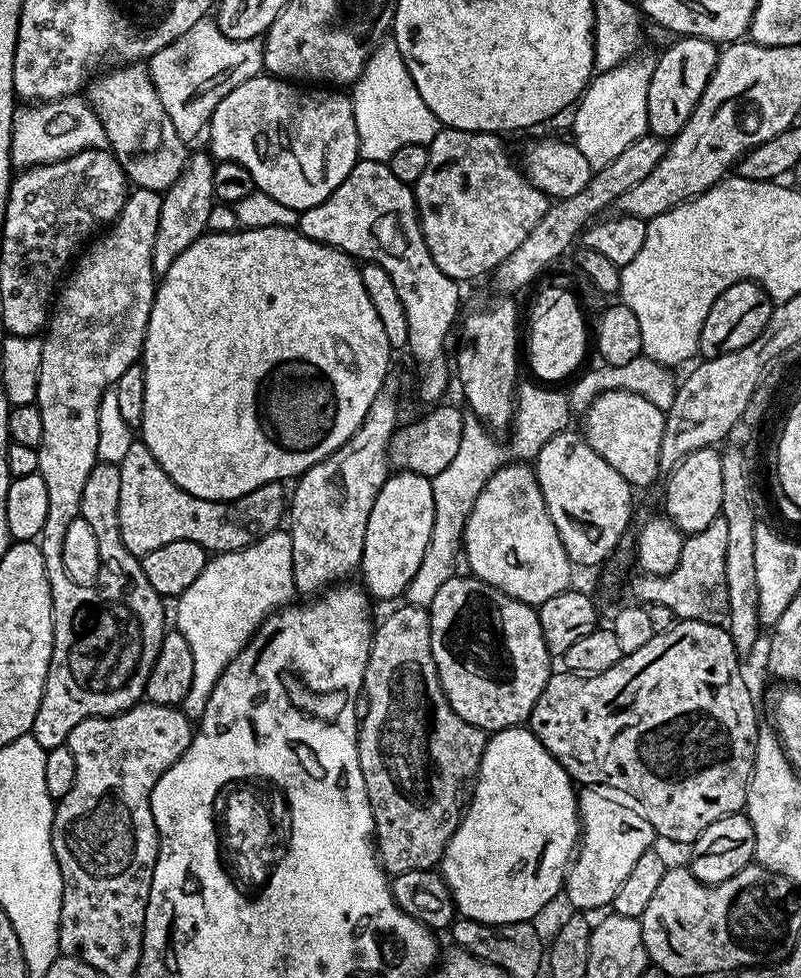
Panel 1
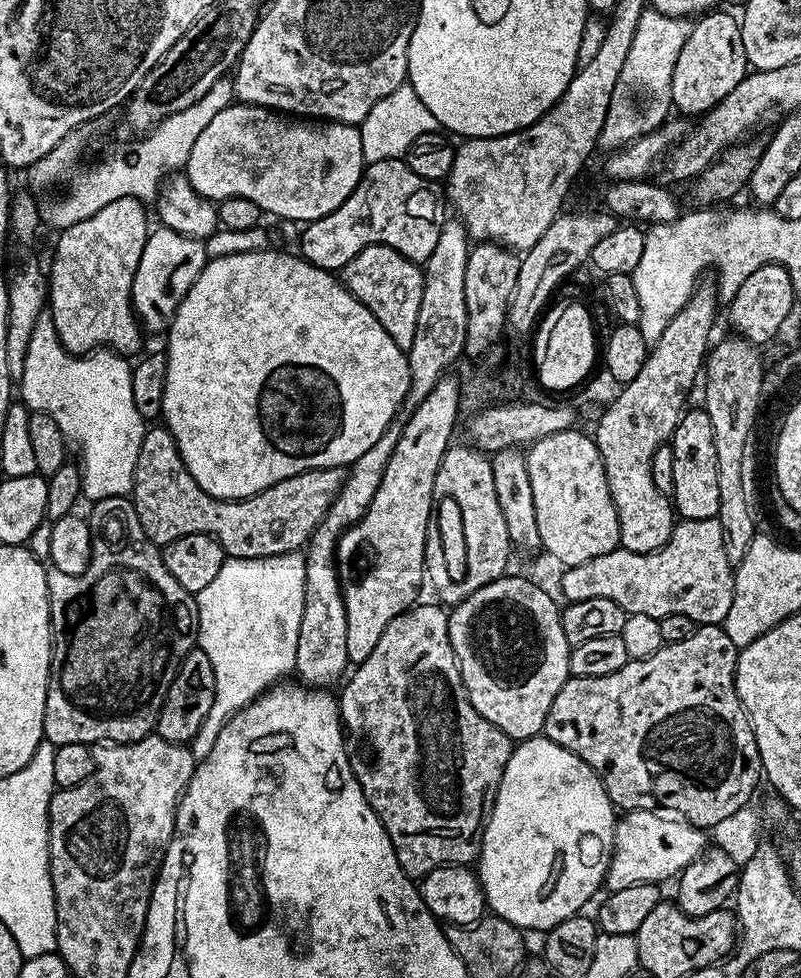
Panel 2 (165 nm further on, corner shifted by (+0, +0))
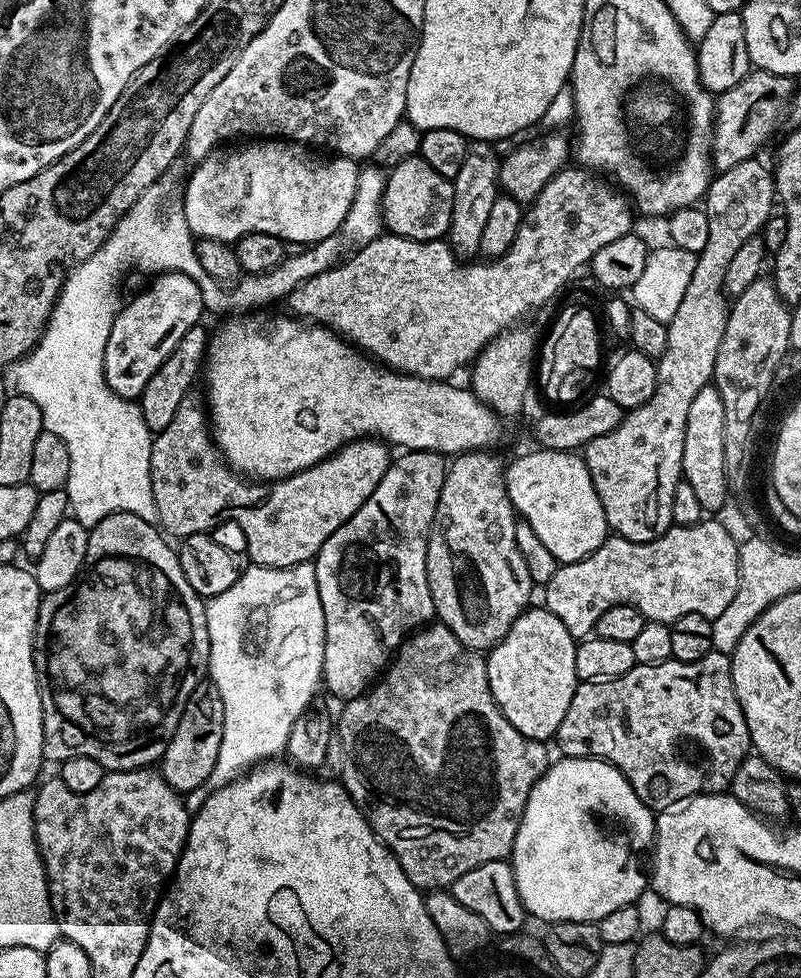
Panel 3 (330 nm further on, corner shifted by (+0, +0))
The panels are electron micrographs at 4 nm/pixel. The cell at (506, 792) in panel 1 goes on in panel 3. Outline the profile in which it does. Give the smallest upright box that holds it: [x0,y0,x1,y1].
[510,756,657,926]

